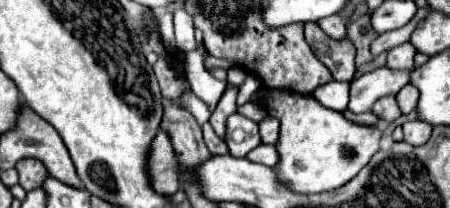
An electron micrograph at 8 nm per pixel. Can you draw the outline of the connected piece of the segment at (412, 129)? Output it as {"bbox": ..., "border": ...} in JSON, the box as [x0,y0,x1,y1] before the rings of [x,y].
{"bbox":[403,119,433,145],"border":[[[413,119],[413,121],[403,123],[405,141],[409,141],[411,145],[423,145],[431,137],[431,129],[433,127],[429,127],[427,123],[421,123],[421,119]]]}

